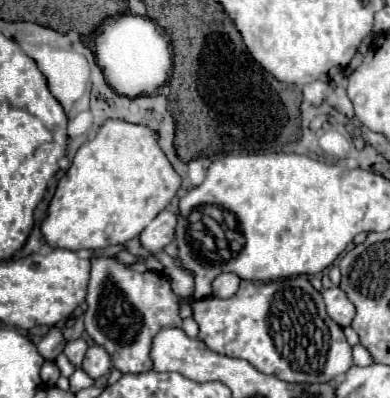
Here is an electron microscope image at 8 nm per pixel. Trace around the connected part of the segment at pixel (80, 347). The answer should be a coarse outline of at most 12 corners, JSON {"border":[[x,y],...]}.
{"border":[[83,339],[69,341],[63,349],[75,367],[81,365],[87,343]]}

